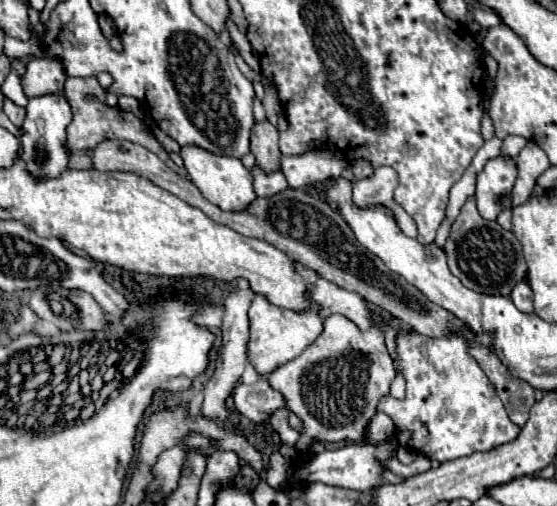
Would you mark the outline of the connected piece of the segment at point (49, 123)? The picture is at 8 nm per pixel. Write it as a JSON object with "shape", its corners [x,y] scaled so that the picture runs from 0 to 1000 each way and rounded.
{"shape":[[[84,186],[56,194],[48,206],[48,233],[41,241],[41,269],[38,269],[38,312],[48,320],[48,336],[70,352],[99,352],[106,348],[124,320],[120,308],[120,277],[117,253],[127,241],[127,209],[117,186]]]}

